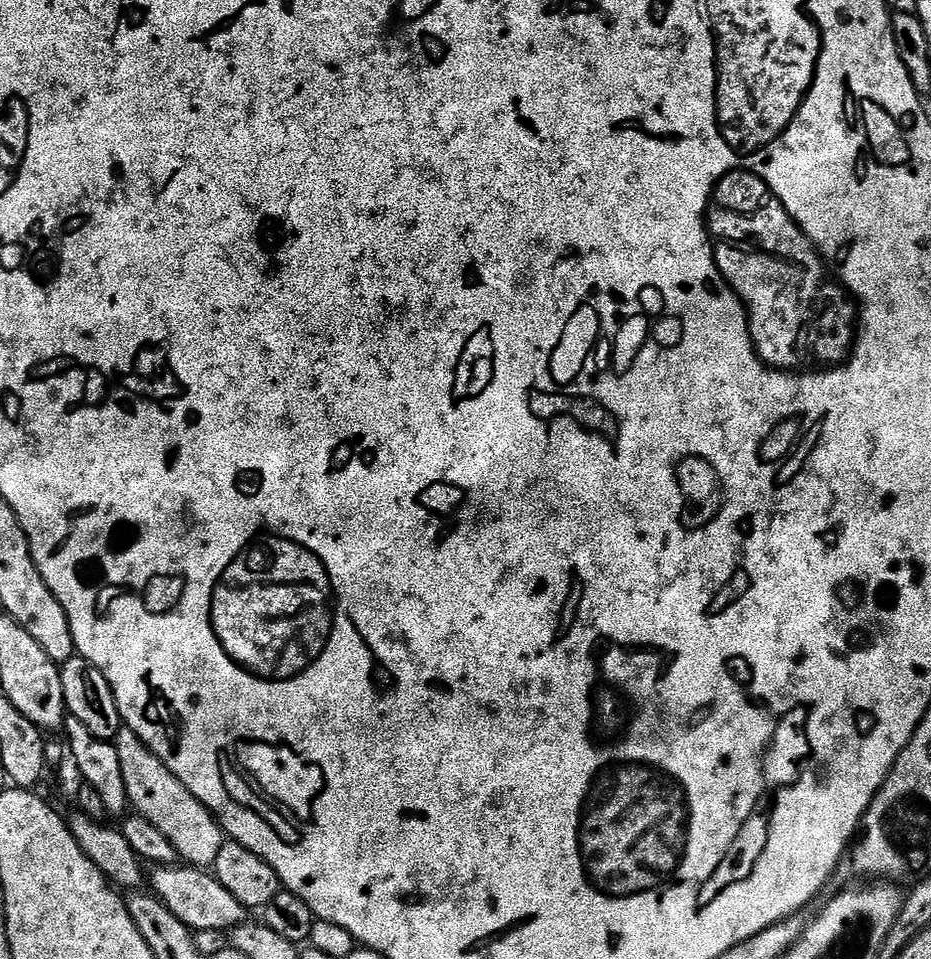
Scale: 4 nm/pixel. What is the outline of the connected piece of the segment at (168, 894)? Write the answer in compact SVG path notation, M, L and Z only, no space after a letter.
M156 866L151 871L150 888L152 884L156 899L168 907L174 918L182 918L189 930L228 932L247 921L248 910L217 882L215 875L195 866Z

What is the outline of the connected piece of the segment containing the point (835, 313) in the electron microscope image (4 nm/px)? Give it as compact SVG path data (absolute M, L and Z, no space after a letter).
M727 172L712 191L706 223L718 270L748 309L752 347L769 368L824 370L848 359L858 331L858 305L839 283L824 277L826 265L820 253L758 174Z

